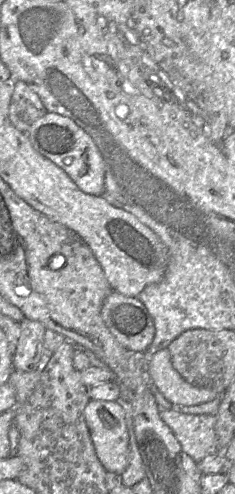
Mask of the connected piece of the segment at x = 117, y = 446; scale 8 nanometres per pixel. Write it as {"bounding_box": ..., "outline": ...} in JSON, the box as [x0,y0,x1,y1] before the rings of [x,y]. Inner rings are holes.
{"bounding_box":[84,400,129,475],"outline":[[[90,400],[84,416],[99,461],[106,471],[121,475],[129,450],[123,408],[117,401]]]}

